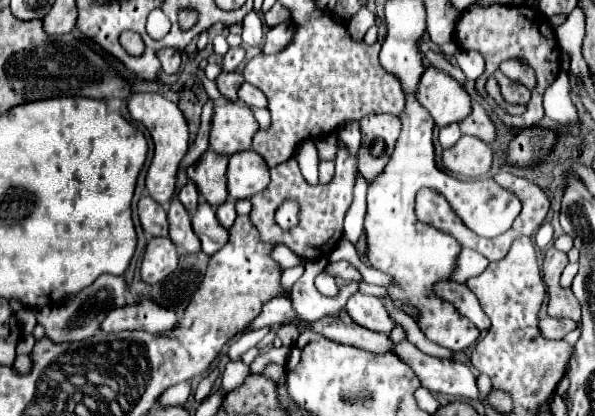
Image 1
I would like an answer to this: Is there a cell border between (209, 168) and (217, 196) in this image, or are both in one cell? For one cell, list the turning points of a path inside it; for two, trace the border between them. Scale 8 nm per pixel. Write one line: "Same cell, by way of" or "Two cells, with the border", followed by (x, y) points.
Same cell, by way of (220, 182)

